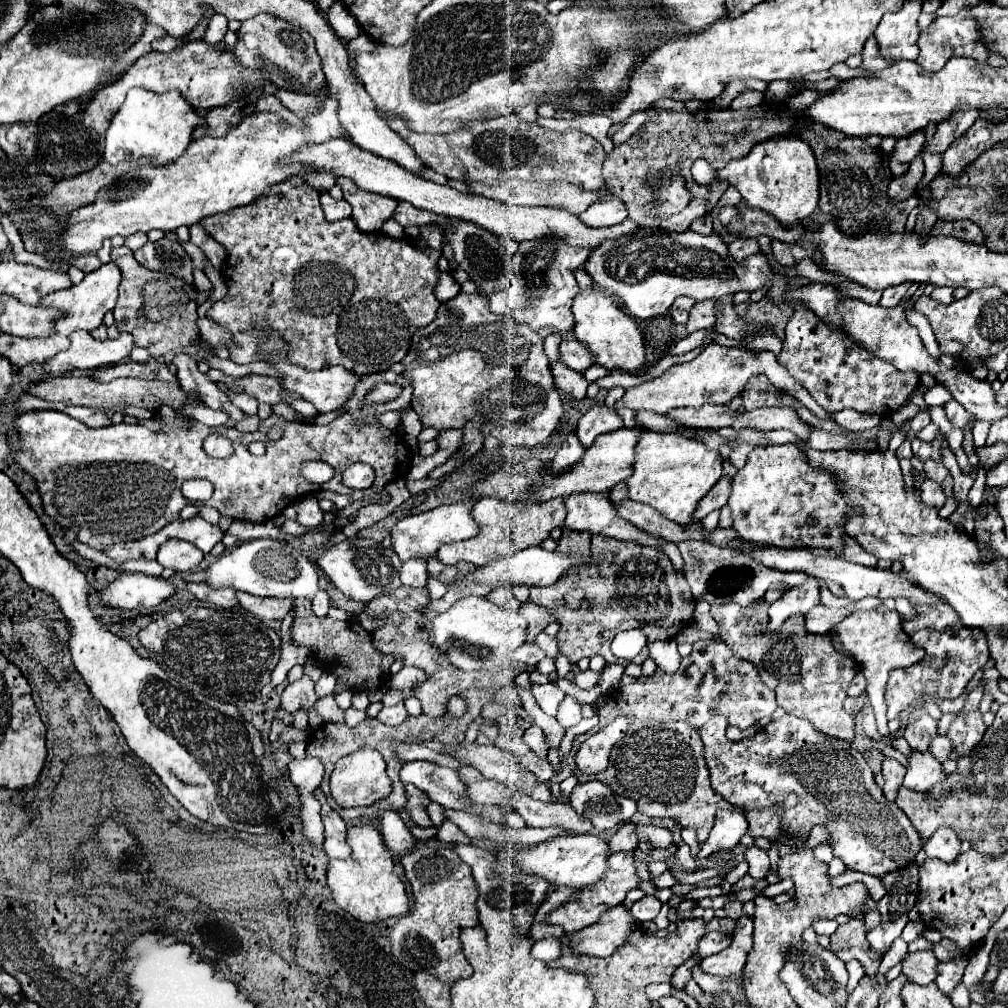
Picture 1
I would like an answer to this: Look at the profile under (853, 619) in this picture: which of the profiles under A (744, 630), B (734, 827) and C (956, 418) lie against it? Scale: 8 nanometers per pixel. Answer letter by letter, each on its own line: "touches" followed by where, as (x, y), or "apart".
A: touches (852, 659)
B: apart
C: apart

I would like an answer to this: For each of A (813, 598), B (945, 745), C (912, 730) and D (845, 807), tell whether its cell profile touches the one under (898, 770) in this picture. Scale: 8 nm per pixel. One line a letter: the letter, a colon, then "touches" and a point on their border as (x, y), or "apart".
A: apart
B: apart
C: apart
D: touches (885, 796)

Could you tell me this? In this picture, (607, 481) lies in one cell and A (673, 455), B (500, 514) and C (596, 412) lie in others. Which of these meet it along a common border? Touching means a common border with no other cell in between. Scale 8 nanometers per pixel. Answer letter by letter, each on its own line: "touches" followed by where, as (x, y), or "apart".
A: touches (634, 456)
B: touches (548, 499)
C: touches (600, 435)

